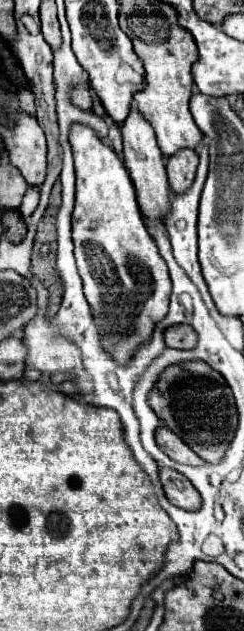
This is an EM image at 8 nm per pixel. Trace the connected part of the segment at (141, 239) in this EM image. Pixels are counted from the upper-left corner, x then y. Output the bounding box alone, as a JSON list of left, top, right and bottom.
[69,124,171,364]

